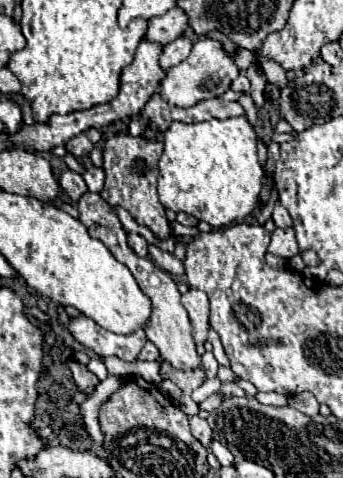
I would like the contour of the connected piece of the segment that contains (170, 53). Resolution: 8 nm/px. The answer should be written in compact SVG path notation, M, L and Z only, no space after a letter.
M184 36L176 38L174 42L170 42L170 44L166 44L166 46L162 48L160 66L162 66L164 70L168 70L168 68L172 68L172 66L180 64L182 60L186 60L186 58L188 58L190 50L192 50L192 42L190 42L188 38L184 38Z

